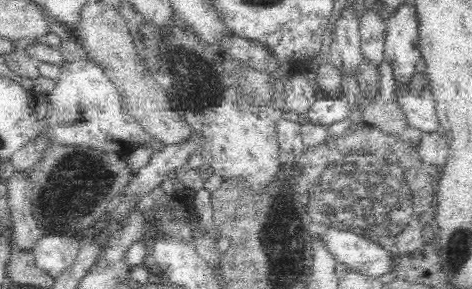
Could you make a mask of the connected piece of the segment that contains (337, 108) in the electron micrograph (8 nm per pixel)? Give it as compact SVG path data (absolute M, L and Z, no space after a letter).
M318 95L311 107L306 111L304 119L311 124L329 126L339 123L351 116L351 107L346 99Z

